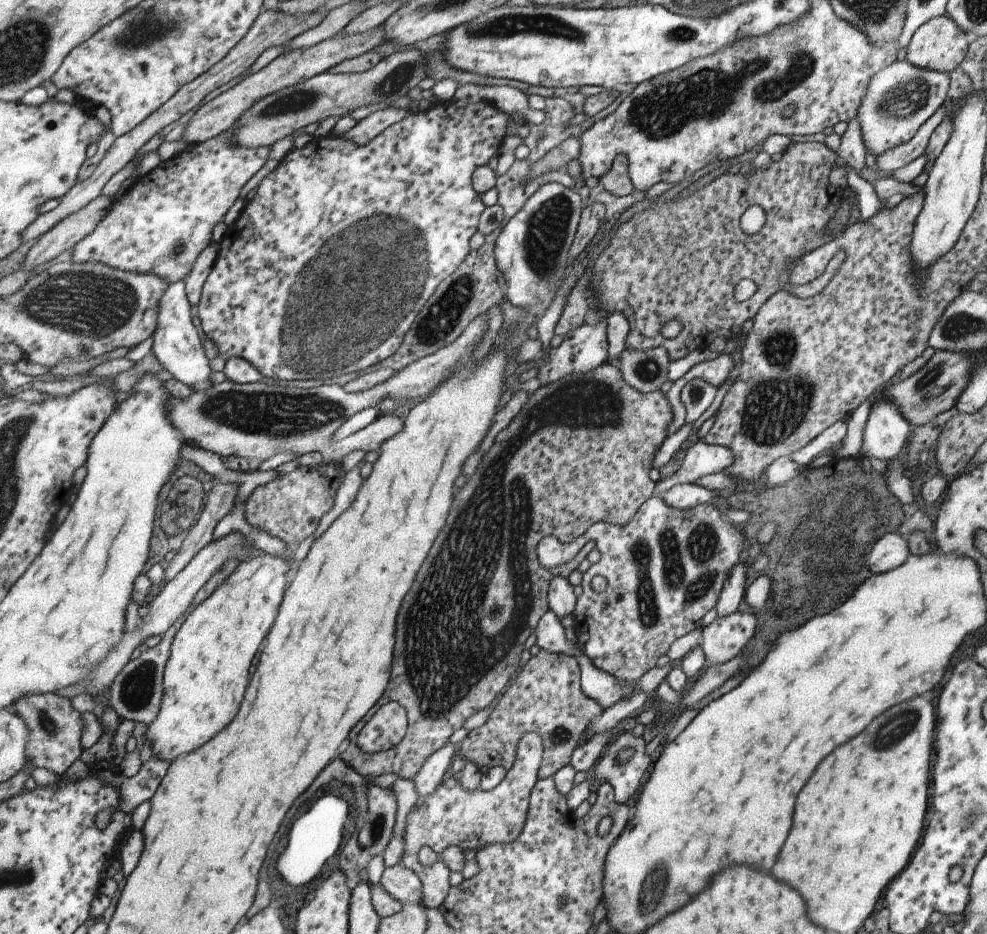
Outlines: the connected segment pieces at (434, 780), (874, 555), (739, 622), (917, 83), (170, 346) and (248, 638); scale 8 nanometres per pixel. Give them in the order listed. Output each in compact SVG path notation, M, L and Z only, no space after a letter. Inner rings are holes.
M447 741L433 755L429 756L422 764L421 770L412 776L413 786L418 796L426 797L439 786L445 770L449 768L449 764L453 760L454 750L453 743Z
M887 533L876 540L868 554L867 566L869 566L871 574L887 572L887 570L903 564L903 560L909 554L908 542L906 537L899 533Z
M742 609L724 617L715 617L710 624L702 628L699 645L704 654L704 661L697 676L701 676L709 667L735 658L753 638L755 628L756 615Z
M905 59L893 61L890 65L877 71L875 76L867 83L866 92L857 107L855 118L858 120L864 148L876 158L894 146L906 143L914 134L920 124L930 117L939 105L943 105L949 84L948 73L920 69L909 64Z
M185 281L173 283L162 296L161 308L158 314L158 327L152 336L153 345L151 350L160 364L165 368L167 375L187 384L195 391L204 391L214 387L211 385L210 358L205 354L201 334L193 322L196 308L189 304Z
M264 550L263 556L249 557L240 561L235 571L209 598L199 604L185 619L172 644L171 658L164 672L164 693L158 718L147 726L145 739L152 743L153 756L159 757L167 766L179 757L191 754L199 746L207 744L213 736L225 730L239 714L243 696L251 680L251 666L263 648L266 636L277 622L285 594L289 559L277 557Z

